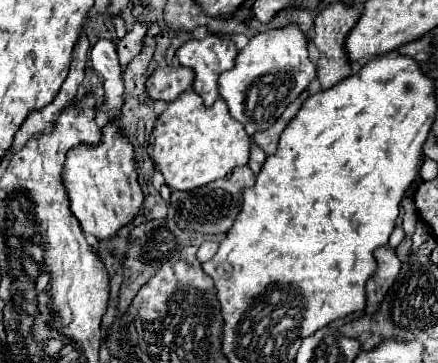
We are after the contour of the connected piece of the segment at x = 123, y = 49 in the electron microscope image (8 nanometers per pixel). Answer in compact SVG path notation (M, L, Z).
M135 23L135 29L131 29L123 39L119 39L119 43L117 43L117 53L119 53L119 61L121 61L121 67L123 67L123 69L125 69L125 67L131 63L131 59L141 51L145 31L147 31L147 27L145 27L143 23Z

